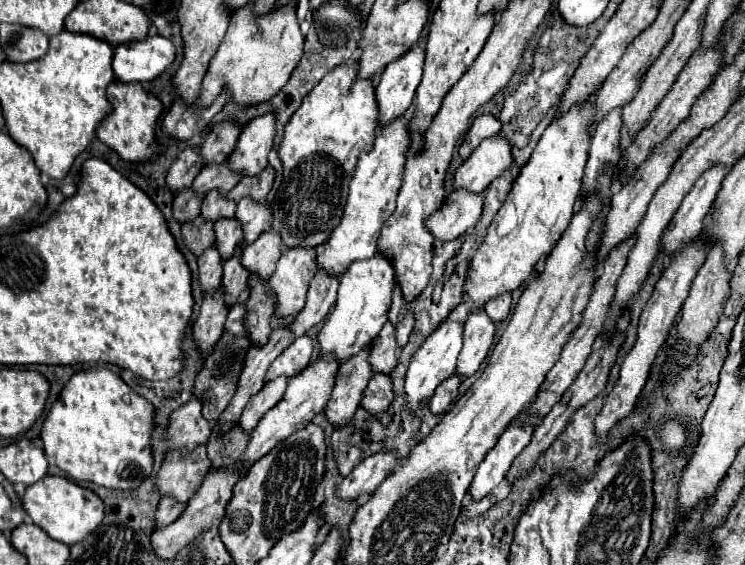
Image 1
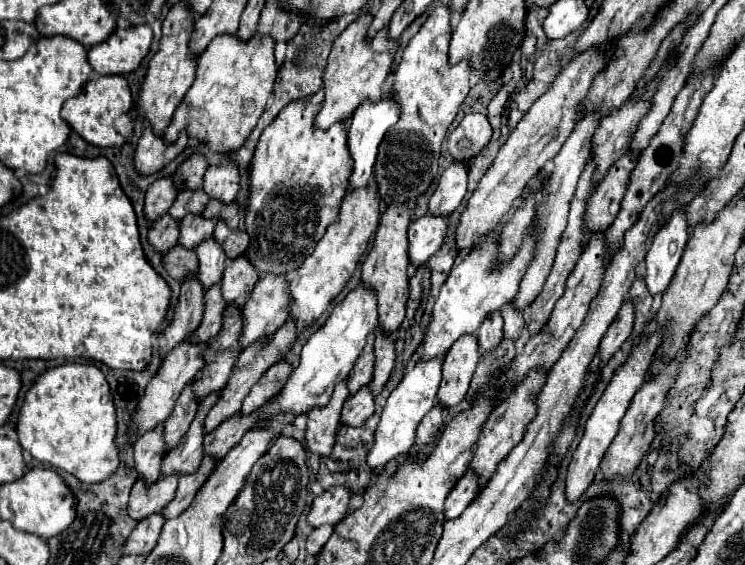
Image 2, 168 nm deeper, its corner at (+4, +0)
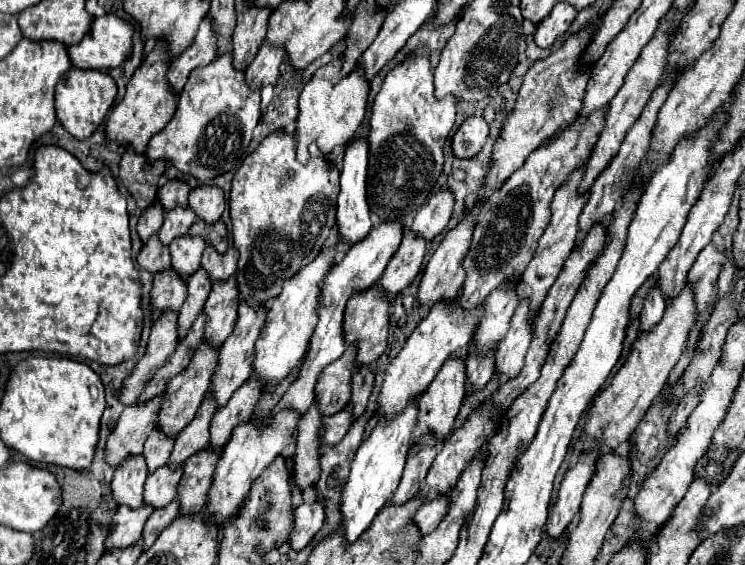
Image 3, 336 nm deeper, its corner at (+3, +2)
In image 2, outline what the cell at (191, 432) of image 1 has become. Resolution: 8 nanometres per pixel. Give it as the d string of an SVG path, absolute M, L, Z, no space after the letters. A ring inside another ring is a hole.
M162 426L152 430L150 434L138 436L134 442L134 470L138 472L138 478L144 480L146 486L160 478L160 462L164 454L162 434L158 434L158 430L162 430Z

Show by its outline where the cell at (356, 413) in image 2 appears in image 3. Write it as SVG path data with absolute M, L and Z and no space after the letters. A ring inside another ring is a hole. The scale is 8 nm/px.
M347 404L347 408L343 408L341 412L329 416L327 420L323 418L323 444L337 444L341 442L341 438L345 436L345 432L351 428L353 424L353 412L351 412L351 404Z

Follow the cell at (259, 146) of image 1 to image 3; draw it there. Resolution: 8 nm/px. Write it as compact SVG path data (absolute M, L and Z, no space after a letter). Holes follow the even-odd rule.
M197 186L189 194L189 206L207 222L217 222L225 210L225 192L217 186Z

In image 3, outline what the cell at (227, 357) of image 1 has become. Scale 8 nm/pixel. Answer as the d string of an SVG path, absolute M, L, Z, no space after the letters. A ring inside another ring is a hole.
M155 426L155 430L151 432L151 436L147 438L145 450L143 450L143 456L147 460L149 472L155 472L157 468L161 468L161 466L167 464L167 460L171 456L173 444L175 444L175 438L165 436L165 432L159 426Z

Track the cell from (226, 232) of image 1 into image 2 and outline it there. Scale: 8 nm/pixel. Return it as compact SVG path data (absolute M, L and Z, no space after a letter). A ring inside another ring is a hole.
M214 238L202 242L202 246L198 246L196 250L198 256L198 280L204 286L204 290L216 286L222 280L222 270L224 270L224 262L226 262L226 254L222 254L222 250L218 250L218 246L214 246Z

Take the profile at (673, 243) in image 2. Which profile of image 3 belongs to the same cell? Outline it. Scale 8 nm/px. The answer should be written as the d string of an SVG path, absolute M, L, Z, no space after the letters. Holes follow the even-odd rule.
M659 280L653 284L649 296L645 298L645 304L643 304L643 310L641 310L641 330L649 330L651 326L655 326L661 316L665 312L665 296L663 296L663 290L659 288Z

